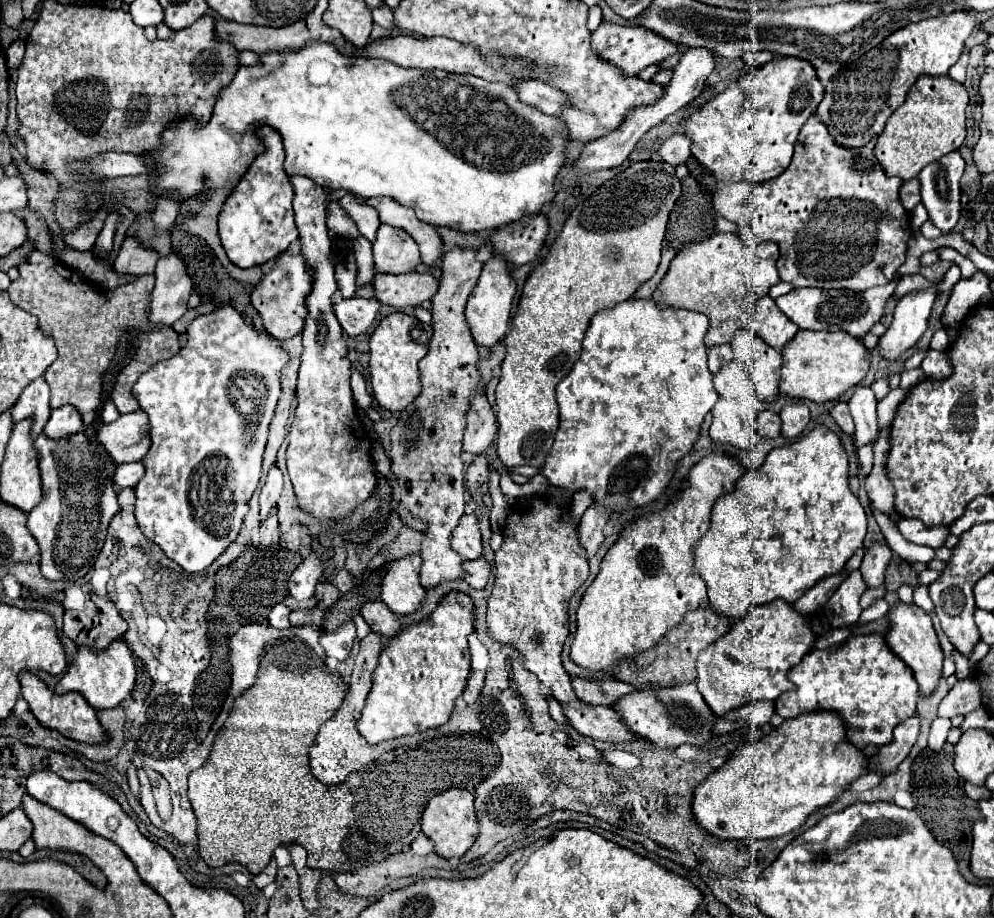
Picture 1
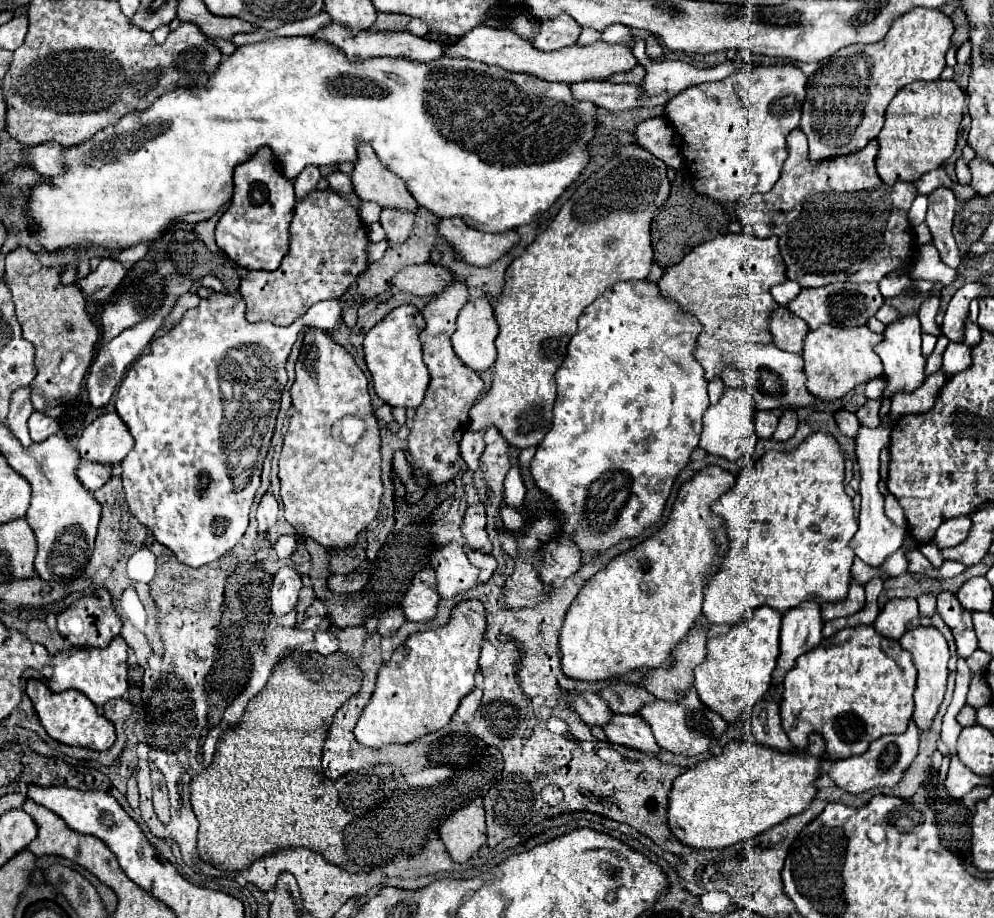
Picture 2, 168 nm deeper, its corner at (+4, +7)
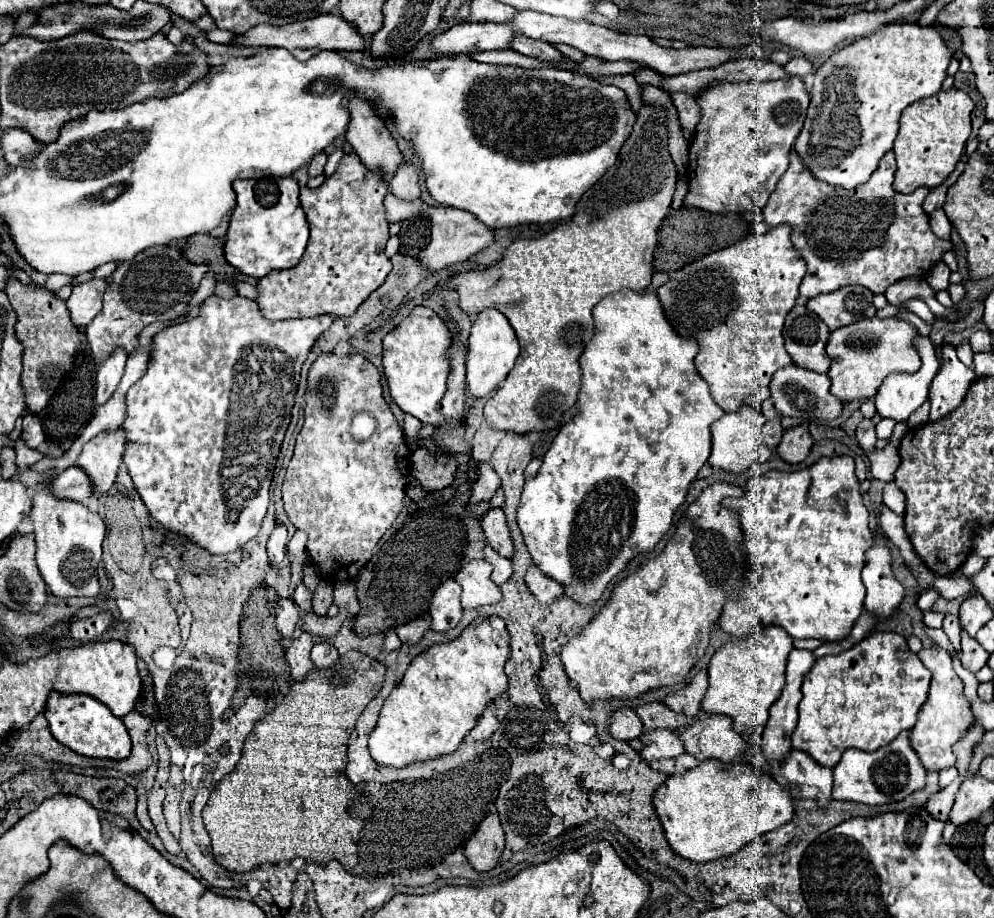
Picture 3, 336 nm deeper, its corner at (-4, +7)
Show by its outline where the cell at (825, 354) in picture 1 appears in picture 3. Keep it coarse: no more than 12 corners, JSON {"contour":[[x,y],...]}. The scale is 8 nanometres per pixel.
{"contour":[[898,318],[830,334],[830,392],[872,398],[882,380],[918,370],[916,330]]}

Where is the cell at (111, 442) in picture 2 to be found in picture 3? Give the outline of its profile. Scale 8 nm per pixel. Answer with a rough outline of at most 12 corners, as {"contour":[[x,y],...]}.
{"contour":[[122,428],[100,432],[76,460],[96,494],[114,484],[126,452]]}

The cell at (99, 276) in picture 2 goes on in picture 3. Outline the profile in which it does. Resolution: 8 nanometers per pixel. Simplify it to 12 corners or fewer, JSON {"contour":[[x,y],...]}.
{"contour":[[106,278],[76,284],[68,310],[76,326],[88,326],[102,310]]}

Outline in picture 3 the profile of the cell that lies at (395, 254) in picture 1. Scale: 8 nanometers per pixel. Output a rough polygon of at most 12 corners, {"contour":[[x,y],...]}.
{"contour":[[410,162],[390,180],[388,190],[406,202],[420,198],[418,172]]}

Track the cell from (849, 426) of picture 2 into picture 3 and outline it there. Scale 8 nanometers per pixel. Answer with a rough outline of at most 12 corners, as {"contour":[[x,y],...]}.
{"contour":[[864,418],[856,428],[862,450],[876,450],[874,422]]}

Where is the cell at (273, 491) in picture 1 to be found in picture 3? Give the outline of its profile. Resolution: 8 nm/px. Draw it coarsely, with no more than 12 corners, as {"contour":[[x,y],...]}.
{"contour":[[276,522],[268,538],[272,566],[286,560],[286,526]]}

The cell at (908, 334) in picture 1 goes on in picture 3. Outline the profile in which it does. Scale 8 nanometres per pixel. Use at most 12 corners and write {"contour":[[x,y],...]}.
{"contour":[[918,334],[920,370],[890,374],[876,392],[884,418],[904,422],[928,400],[940,362]]}

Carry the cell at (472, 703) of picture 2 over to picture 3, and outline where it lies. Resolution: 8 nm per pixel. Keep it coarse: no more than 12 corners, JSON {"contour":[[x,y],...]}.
{"contour":[[492,708],[478,718],[470,736],[486,740],[496,732],[496,720]]}

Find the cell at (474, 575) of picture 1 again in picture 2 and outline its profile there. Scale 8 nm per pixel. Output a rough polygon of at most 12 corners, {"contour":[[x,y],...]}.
{"contour":[[468,550],[470,564],[480,568],[480,582],[496,570],[494,556]]}

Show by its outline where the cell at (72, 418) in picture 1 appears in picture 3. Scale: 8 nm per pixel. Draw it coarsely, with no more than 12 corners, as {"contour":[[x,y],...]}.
{"contour":[[36,416],[24,418],[26,444],[36,448],[46,440],[42,422]]}

